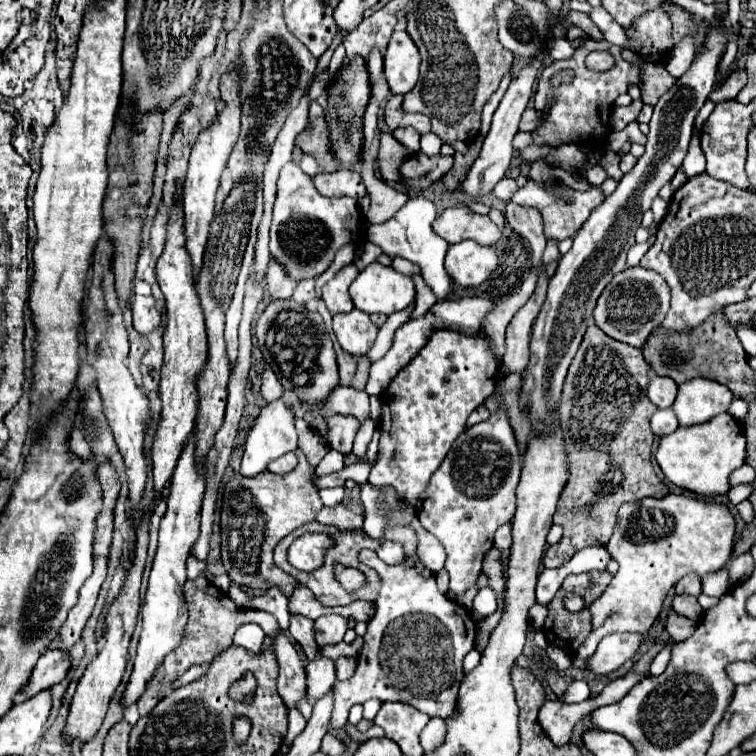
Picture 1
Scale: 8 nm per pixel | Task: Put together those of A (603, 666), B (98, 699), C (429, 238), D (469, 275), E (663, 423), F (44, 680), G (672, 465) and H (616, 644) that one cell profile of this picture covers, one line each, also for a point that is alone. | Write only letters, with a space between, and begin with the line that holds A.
A H
B
C
D
E
F
G

